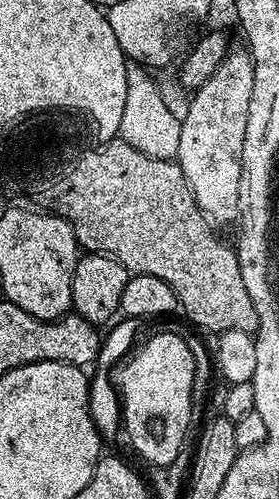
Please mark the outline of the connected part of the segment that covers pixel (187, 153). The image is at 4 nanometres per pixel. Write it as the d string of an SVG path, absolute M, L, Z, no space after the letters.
M247 50L227 52L216 73L193 92L186 115L181 118L176 162L181 165L198 207L215 224L234 221L238 215L240 159L254 73L253 58Z

